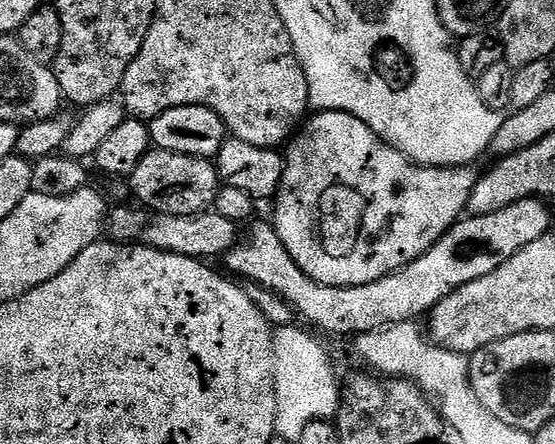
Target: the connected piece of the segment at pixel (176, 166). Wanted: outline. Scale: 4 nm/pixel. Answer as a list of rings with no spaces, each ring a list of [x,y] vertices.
[[[152,147],[145,158],[137,162],[137,170],[133,170],[129,177],[130,191],[144,209],[169,216],[195,216],[198,212],[208,211],[214,205],[220,187],[219,175],[215,173],[214,163],[210,159],[157,147]]]

